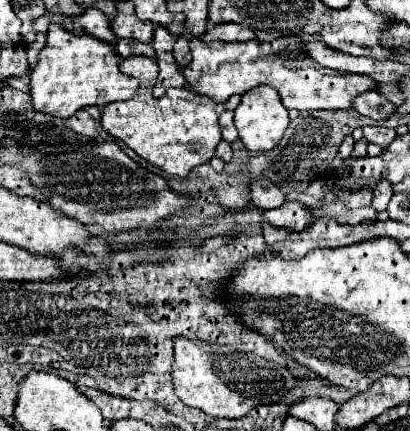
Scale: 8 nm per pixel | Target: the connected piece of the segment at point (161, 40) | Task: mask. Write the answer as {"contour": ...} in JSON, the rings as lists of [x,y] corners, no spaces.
{"contour":[[[158,27],[158,29],[156,29],[152,47],[154,47],[158,53],[160,53],[160,51],[170,53],[172,47],[174,47],[174,43],[176,43],[176,37],[172,37],[172,35],[168,33],[168,29],[164,29],[164,27]]]}

